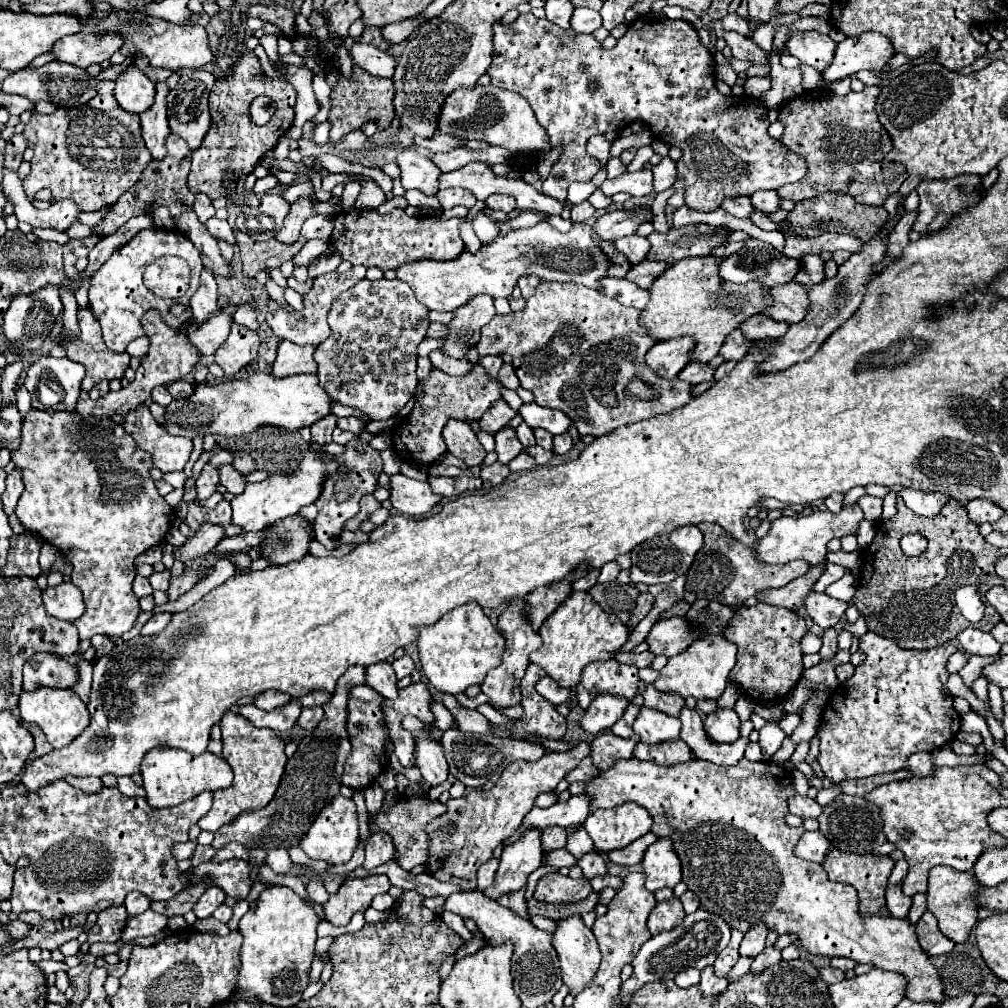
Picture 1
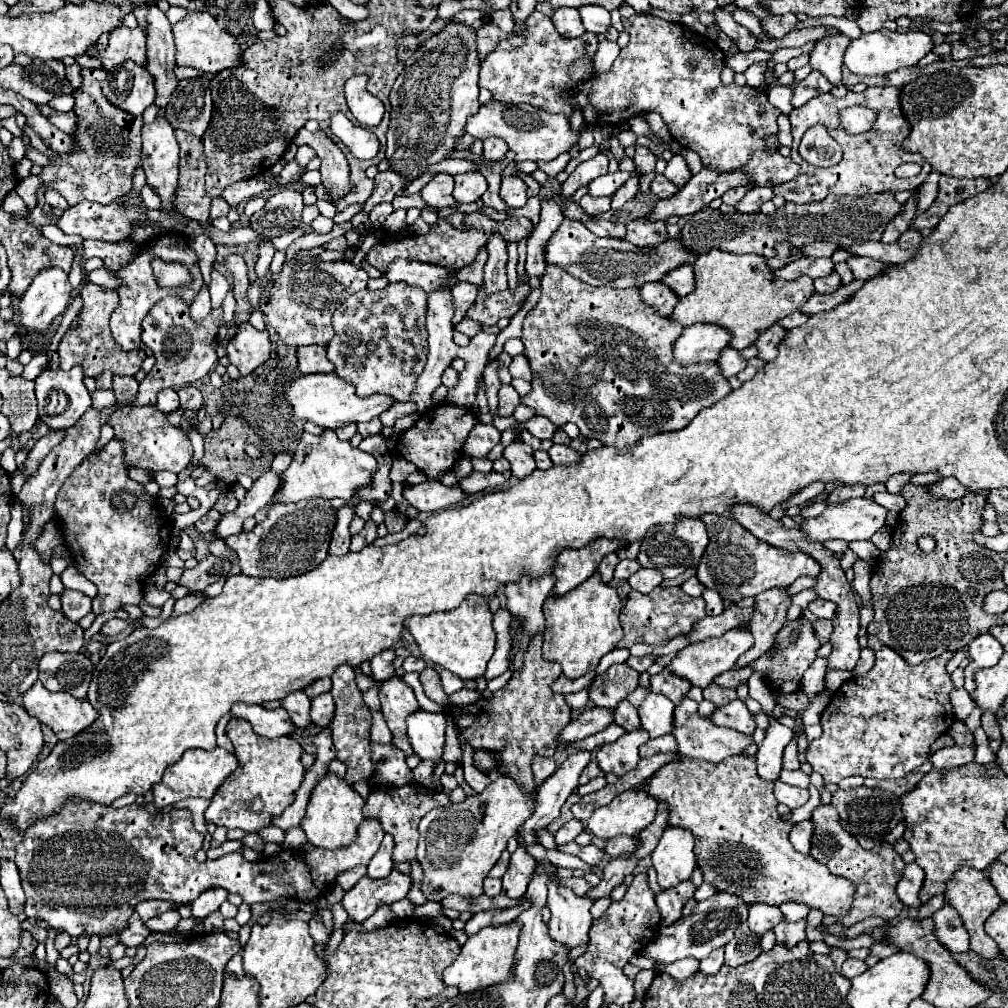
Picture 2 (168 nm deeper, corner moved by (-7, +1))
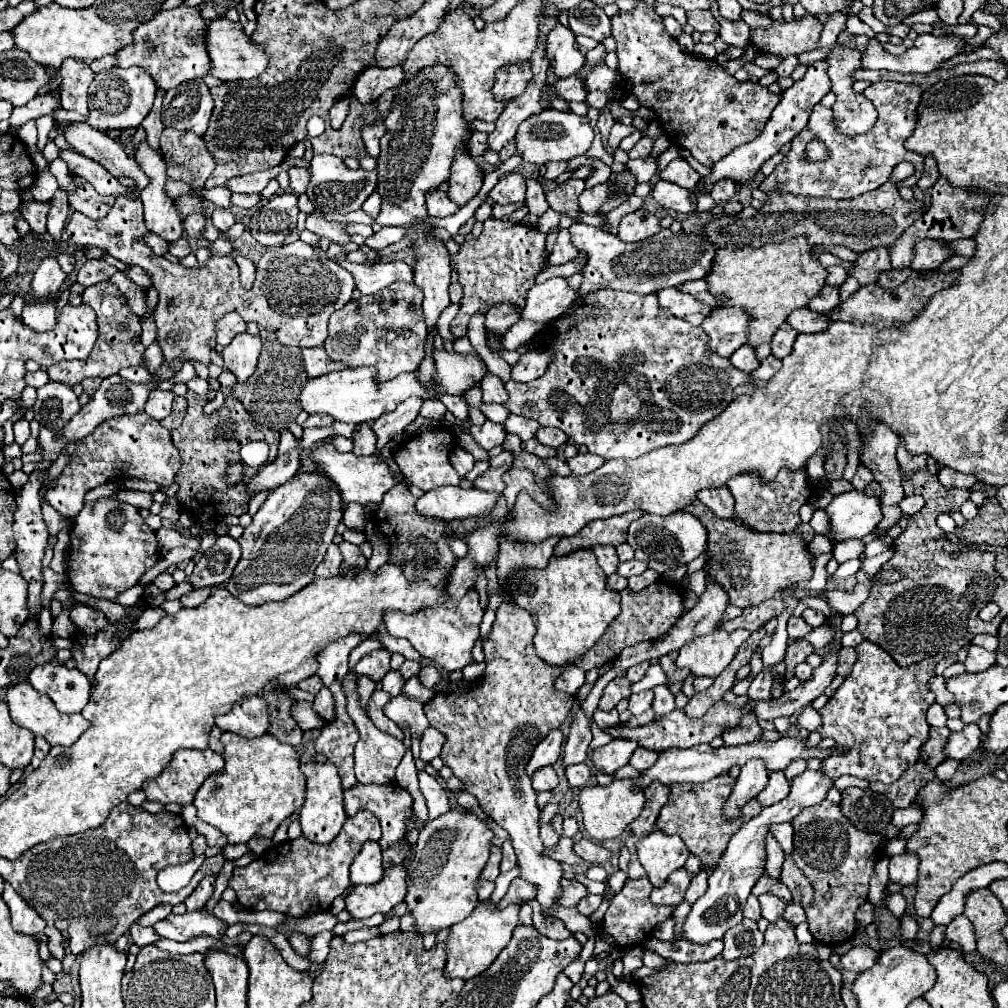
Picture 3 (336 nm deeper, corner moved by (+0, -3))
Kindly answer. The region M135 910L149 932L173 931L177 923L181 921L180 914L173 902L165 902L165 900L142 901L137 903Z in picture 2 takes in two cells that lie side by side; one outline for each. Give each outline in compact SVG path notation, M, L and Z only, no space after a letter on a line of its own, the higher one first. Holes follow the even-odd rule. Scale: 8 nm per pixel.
M146 900L137 903L135 910L142 918L142 922L146 922L160 913L175 909L173 902L165 902L165 900Z
M175 908L173 910L168 910L165 913L160 913L160 915L156 915L156 917L152 917L152 919L144 922L144 926L147 927L149 932L157 931L158 933L164 933L173 931L180 921L180 914Z

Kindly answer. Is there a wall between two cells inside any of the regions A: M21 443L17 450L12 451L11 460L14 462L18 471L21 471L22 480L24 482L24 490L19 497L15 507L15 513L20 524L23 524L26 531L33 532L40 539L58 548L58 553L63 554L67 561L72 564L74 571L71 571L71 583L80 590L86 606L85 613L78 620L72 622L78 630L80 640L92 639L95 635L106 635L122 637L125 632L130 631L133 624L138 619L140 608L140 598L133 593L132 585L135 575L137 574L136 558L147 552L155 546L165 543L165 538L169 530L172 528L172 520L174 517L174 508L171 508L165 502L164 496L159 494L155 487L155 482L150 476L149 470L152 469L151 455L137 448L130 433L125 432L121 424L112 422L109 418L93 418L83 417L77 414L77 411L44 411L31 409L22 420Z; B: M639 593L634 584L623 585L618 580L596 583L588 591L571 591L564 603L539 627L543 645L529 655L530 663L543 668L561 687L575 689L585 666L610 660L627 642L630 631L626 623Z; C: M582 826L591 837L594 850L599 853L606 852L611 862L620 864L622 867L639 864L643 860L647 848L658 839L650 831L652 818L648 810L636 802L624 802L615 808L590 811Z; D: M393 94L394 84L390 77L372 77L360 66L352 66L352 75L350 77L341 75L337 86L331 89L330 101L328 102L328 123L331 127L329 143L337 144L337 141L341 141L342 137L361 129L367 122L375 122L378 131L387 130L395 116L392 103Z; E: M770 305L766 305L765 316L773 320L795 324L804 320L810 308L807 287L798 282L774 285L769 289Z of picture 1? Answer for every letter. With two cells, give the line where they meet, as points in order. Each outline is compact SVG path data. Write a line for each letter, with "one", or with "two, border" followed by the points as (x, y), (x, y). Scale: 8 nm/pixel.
A: one
B: two, border (588, 591), (588, 594), (605, 611), (617, 616), (625, 623)
C: two, border (649, 831), (623, 847), (612, 849), (607, 853)
D: one
E: one

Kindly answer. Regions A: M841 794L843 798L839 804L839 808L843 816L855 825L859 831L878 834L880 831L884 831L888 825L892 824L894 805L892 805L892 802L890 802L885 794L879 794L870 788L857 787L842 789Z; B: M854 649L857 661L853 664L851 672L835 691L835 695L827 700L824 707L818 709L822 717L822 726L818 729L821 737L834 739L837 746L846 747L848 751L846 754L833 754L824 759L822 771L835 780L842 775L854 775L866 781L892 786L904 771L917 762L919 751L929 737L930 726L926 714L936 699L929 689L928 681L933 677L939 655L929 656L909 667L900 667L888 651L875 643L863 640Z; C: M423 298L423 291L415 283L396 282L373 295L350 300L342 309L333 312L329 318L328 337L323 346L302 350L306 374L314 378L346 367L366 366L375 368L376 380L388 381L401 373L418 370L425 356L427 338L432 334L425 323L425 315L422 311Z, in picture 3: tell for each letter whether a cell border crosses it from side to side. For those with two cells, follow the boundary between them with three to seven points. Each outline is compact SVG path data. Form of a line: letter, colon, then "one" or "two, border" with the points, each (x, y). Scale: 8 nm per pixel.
A: one
B: one
C: two, border (321, 346), (333, 360), (340, 360), (346, 366)

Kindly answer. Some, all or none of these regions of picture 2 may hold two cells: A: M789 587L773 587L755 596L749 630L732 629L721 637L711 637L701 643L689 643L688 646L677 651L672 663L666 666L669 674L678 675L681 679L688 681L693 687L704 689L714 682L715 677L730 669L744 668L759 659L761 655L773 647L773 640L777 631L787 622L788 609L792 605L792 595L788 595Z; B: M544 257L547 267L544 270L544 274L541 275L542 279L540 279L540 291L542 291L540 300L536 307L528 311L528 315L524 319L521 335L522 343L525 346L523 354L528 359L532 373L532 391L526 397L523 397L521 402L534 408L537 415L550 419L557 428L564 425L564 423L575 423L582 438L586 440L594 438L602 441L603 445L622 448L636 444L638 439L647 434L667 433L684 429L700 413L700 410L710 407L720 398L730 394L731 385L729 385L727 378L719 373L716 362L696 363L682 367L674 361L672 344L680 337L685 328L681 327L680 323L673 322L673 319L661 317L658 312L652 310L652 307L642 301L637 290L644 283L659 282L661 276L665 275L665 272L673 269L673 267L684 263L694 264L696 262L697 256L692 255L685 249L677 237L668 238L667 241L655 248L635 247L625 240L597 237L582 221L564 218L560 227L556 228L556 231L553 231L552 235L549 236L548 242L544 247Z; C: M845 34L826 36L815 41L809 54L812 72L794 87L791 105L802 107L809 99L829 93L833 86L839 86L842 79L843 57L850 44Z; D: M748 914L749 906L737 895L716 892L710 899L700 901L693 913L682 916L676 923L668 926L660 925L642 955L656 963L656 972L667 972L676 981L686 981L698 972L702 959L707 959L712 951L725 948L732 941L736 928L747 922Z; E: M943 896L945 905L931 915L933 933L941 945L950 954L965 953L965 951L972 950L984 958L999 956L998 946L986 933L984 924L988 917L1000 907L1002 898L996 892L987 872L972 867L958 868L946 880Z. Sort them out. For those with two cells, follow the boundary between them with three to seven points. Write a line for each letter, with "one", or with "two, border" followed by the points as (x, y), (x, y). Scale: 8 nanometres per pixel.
A: two, border (749, 630), (753, 642), (737, 659), (735, 667)
B: two, border (547, 266), (558, 266), (594, 286), (636, 288)
C: two, border (812, 70), (817, 70), (833, 85)
D: two, border (699, 961), (693, 956), (685, 956), (665, 964), (660, 969), (661, 971)
E: two, border (945, 904), (949, 904), (961, 918), (961, 923), (968, 935), (968, 946), (970, 949)

